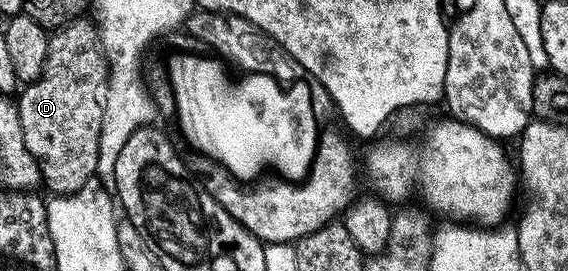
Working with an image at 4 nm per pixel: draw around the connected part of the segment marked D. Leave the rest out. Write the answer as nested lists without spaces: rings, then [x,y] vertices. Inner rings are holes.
[[[87,16],[77,17],[67,27],[55,30],[48,39],[44,74],[37,81],[25,84],[23,89],[18,97],[22,135],[26,139],[26,151],[30,151],[38,163],[43,184],[48,184],[47,192],[52,195],[77,193],[96,176],[98,139],[102,131],[104,96],[108,90],[108,61],[100,47],[100,31],[95,20]]]

